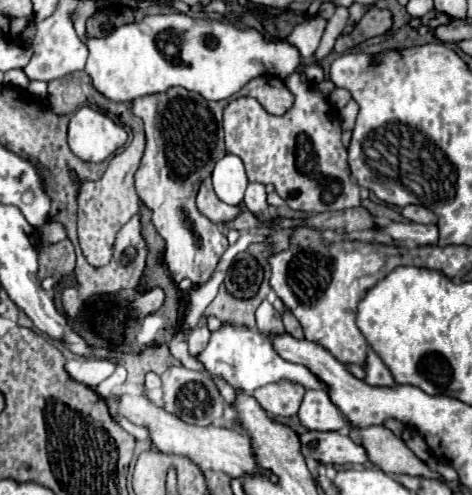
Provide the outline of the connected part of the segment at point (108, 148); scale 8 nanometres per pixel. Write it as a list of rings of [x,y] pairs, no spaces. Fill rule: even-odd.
[[[84,106],[74,112],[68,126],[70,150],[84,162],[102,162],[124,146],[126,130],[106,114]]]

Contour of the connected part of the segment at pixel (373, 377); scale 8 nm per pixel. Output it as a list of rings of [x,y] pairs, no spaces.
[[[368,348],[364,372],[366,372],[366,378],[364,378],[366,384],[372,384],[372,386],[394,386],[394,378],[390,374],[390,370],[376,356],[376,352],[372,352],[372,348]]]

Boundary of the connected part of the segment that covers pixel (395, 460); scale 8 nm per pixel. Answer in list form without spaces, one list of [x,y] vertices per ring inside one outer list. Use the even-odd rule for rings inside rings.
[[[368,426],[368,428],[350,428],[350,436],[360,440],[356,444],[364,446],[372,464],[380,466],[386,474],[410,474],[424,478],[442,478],[432,472],[412,450],[404,444],[402,438],[394,436],[384,426]]]

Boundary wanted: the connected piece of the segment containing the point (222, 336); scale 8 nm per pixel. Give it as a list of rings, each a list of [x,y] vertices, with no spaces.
[[[228,324],[224,328],[212,332],[212,338],[210,338],[206,350],[198,356],[198,360],[206,366],[206,370],[210,374],[222,376],[232,388],[238,388],[244,392],[254,392],[256,388],[266,386],[270,382],[280,382],[282,378],[292,384],[300,384],[306,390],[310,390],[310,388],[324,388],[326,390],[326,384],[322,380],[318,380],[308,368],[282,360],[272,350],[272,344],[264,334],[260,334],[258,330],[250,330],[246,326]]]

